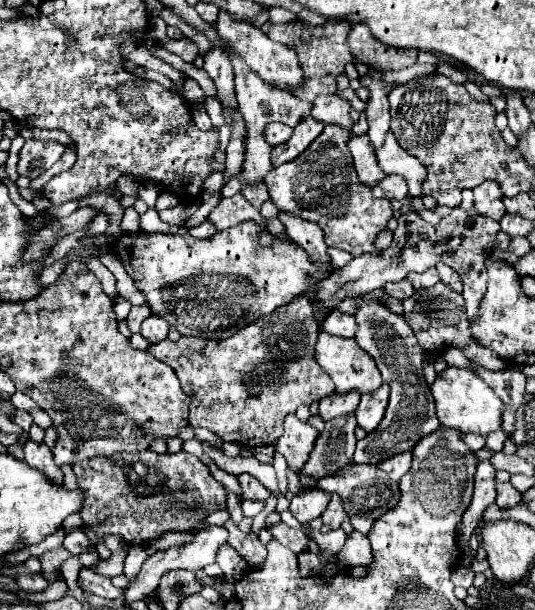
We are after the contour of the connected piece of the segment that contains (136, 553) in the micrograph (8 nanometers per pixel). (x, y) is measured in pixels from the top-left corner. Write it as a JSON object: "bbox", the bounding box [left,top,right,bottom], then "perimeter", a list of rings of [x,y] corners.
{"bbox":[123,544,148,582],"perimeter":[[[134,544],[130,545],[128,549],[128,556],[124,561],[123,573],[130,582],[133,580],[133,577],[138,574],[142,564],[146,558],[148,558],[147,553],[144,551],[141,545]]]}

